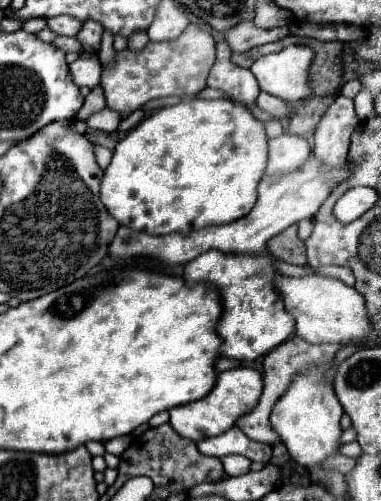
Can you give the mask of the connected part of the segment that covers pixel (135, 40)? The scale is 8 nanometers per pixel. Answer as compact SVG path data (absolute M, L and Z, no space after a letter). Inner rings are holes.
M135 32L133 36L129 36L129 50L141 52L141 48L145 48L145 44L149 44L149 36L145 32Z

